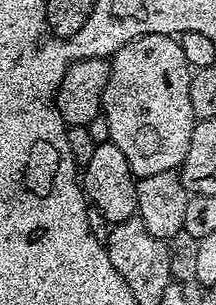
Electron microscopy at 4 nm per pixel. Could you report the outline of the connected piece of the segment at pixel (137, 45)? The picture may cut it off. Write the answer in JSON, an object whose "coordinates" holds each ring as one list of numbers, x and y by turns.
{"coordinates":[[143,35,114,53,109,61,109,78,103,91,101,112,107,119,109,140,127,159,134,177,159,175,159,171,177,171,185,161,187,147,191,147,191,135,195,118,191,111,191,67,183,55,183,47,176,36]]}

